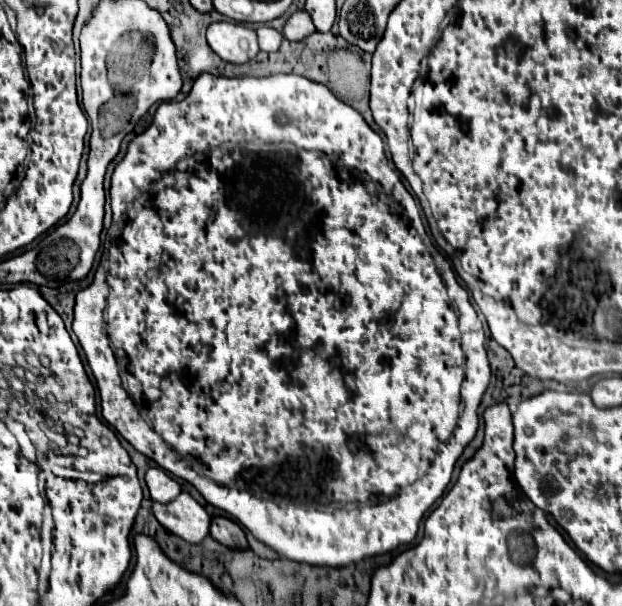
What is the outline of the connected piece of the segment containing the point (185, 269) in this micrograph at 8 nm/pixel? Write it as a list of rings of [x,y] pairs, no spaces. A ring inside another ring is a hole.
[[[293,71],[254,75],[254,77],[217,77],[211,73],[199,75],[183,101],[159,105],[153,123],[129,143],[123,161],[117,163],[111,179],[113,223],[105,241],[109,267],[107,273],[103,267],[97,267],[93,283],[77,293],[75,321],[73,321],[73,331],[85,351],[87,363],[91,367],[91,373],[95,377],[101,395],[103,419],[111,427],[115,427],[121,437],[125,437],[139,453],[153,459],[161,469],[191,483],[205,497],[207,503],[233,515],[245,529],[253,533],[257,541],[265,543],[281,557],[299,563],[329,565],[329,567],[359,563],[365,557],[393,551],[395,547],[411,543],[415,539],[423,513],[435,503],[435,499],[441,497],[445,485],[449,485],[451,481],[455,461],[469,445],[469,441],[475,437],[479,425],[477,407],[491,379],[491,369],[485,353],[485,333],[478,312],[471,304],[467,291],[457,283],[451,263],[443,261],[443,257],[441,261],[433,263],[425,245],[431,247],[435,243],[423,227],[415,199],[401,183],[398,171],[383,151],[385,144],[381,135],[377,135],[375,129],[371,129],[365,121],[363,123],[361,121],[363,117],[353,107],[339,101],[325,85],[299,77]],[[331,157],[337,163],[341,161],[341,165],[335,165]],[[231,203],[237,203],[241,207],[251,205],[251,215],[249,211],[243,209],[239,211]],[[131,399],[137,403],[141,413]],[[141,415],[149,417],[151,425],[147,425]]]

